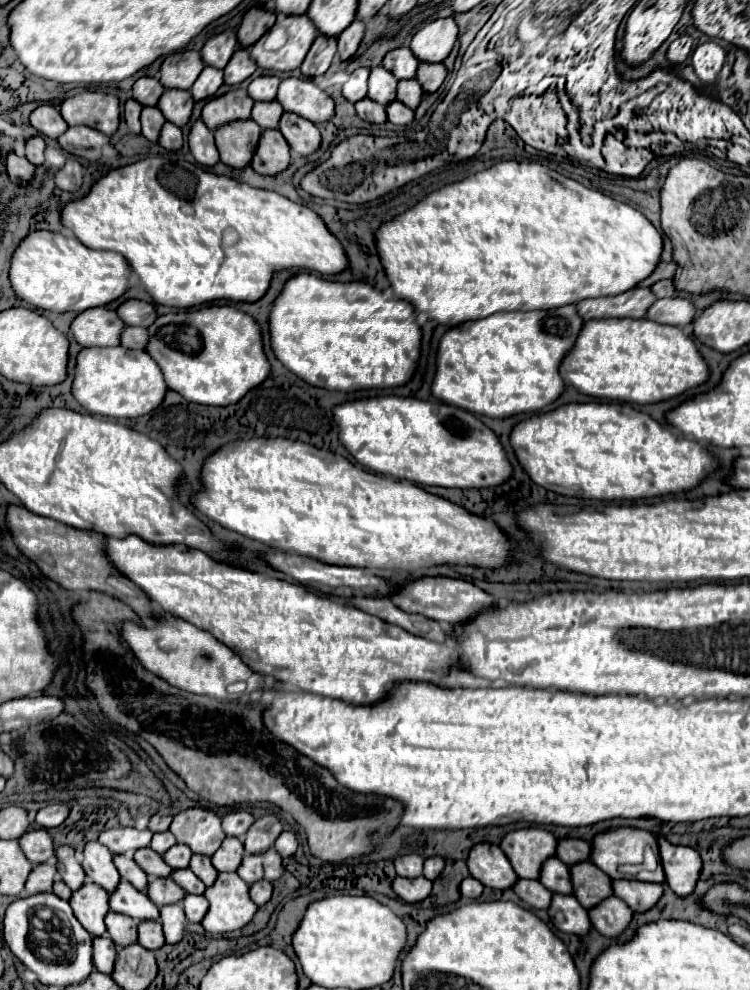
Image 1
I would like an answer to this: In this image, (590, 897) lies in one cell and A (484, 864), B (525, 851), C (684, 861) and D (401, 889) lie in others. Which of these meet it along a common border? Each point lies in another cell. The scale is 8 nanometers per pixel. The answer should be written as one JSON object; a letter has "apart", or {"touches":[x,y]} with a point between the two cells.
{"A":"apart","B":"apart","C":"apart","D":"apart"}

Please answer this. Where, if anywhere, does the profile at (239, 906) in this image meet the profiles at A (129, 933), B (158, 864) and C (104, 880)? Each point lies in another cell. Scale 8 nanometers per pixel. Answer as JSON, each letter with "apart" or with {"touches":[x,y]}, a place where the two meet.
{"A":"apart","B":"apart","C":"apart"}

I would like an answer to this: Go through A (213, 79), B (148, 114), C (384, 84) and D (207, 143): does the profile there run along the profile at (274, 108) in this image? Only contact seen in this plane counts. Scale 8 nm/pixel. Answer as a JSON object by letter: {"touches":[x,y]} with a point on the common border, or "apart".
{"A":"apart","B":"apart","C":"apart","D":"apart"}

